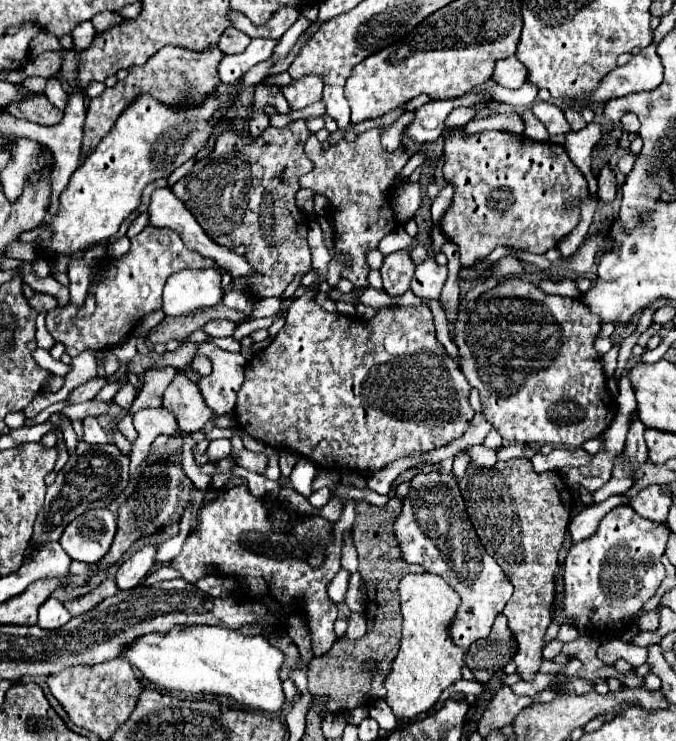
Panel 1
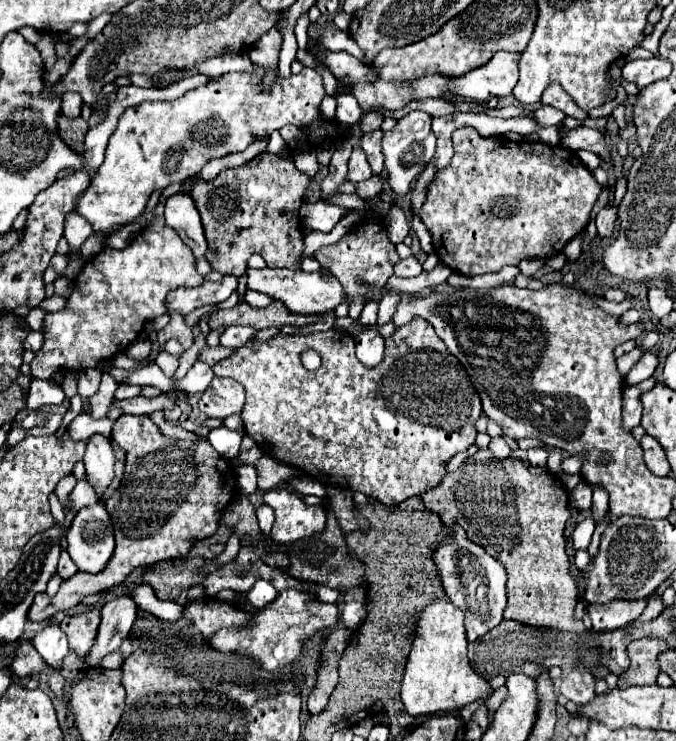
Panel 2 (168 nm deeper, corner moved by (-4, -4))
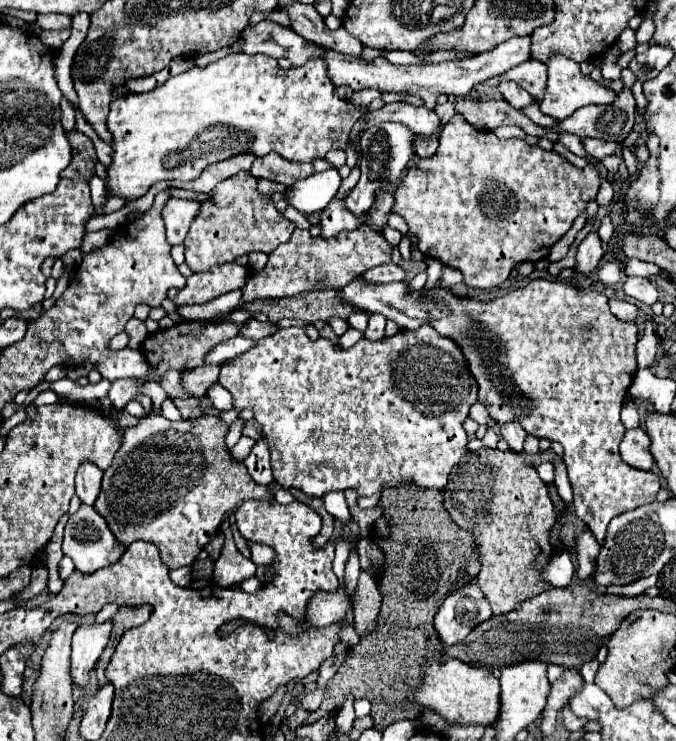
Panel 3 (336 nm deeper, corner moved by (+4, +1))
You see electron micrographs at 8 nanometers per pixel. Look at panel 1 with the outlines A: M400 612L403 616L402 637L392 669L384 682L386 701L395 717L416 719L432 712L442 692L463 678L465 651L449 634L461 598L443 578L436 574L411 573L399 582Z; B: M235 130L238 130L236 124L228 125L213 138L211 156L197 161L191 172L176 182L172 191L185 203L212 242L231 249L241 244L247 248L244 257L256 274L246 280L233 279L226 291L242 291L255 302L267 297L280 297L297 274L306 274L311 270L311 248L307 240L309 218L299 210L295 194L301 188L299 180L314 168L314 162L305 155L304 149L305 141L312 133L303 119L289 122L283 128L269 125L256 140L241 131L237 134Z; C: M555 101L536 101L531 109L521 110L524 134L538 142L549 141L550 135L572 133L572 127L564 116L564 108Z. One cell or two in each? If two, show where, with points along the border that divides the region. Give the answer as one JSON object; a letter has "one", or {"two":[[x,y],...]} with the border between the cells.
{"A":"one","B":"one","C":{"two":[[532,108],[534,115],[550,134]]}}

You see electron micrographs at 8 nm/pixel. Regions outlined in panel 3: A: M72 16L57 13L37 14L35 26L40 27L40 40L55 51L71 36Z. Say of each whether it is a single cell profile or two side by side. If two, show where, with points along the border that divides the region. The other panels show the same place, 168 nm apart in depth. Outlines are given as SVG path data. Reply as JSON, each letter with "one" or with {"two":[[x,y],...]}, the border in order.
{"A":{"two":[[69,28],[43,29],[41,31]]}}

